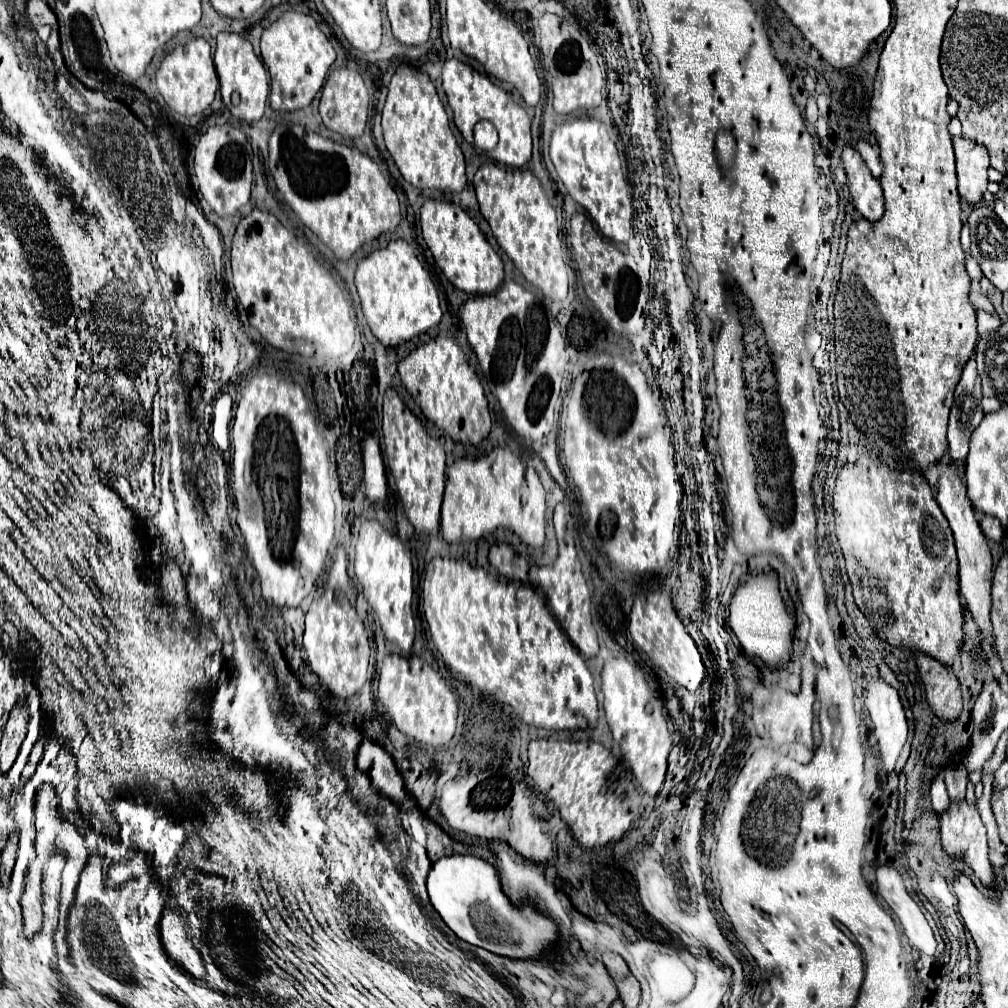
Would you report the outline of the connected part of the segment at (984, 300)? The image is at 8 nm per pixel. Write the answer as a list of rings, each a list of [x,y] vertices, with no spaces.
[[[972,280],[969,297],[975,309],[981,309],[996,314],[991,301],[984,293],[982,293],[978,280]]]

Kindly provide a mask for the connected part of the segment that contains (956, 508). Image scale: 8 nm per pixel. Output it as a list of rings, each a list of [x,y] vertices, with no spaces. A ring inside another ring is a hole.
[[[943,464],[943,474],[937,484],[937,504],[943,510],[945,518],[949,520],[949,528],[955,538],[957,546],[957,556],[959,556],[959,584],[961,584],[961,594],[967,602],[967,608],[979,628],[981,642],[985,646],[991,646],[995,652],[995,638],[993,638],[993,626],[991,626],[991,582],[993,582],[993,562],[991,562],[991,552],[987,546],[987,540],[979,528],[979,522],[975,520],[973,514],[973,504],[967,500],[967,486],[957,478],[957,468]]]

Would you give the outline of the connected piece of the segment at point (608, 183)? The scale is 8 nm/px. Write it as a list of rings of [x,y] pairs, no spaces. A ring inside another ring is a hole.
[[[583,118],[557,126],[551,134],[551,162],[569,196],[589,212],[601,234],[613,242],[625,244],[633,234],[635,208],[633,198],[629,206],[629,182],[623,174],[617,146],[609,138],[605,124]]]

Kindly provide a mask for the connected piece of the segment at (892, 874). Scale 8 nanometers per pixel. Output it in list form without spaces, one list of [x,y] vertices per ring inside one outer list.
[[[891,866],[877,868],[877,892],[887,902],[887,906],[897,914],[911,946],[915,946],[919,952],[927,956],[933,956],[937,948],[935,934],[927,924],[921,908],[905,890],[903,878],[895,868]]]

